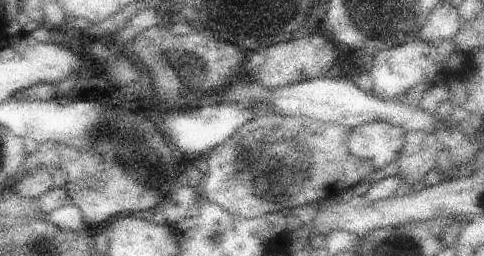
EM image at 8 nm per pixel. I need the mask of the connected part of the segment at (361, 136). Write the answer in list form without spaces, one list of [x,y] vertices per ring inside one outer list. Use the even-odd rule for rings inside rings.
[[[370,121],[352,128],[348,140],[350,153],[369,160],[375,169],[382,169],[398,159],[407,131],[386,121]]]

